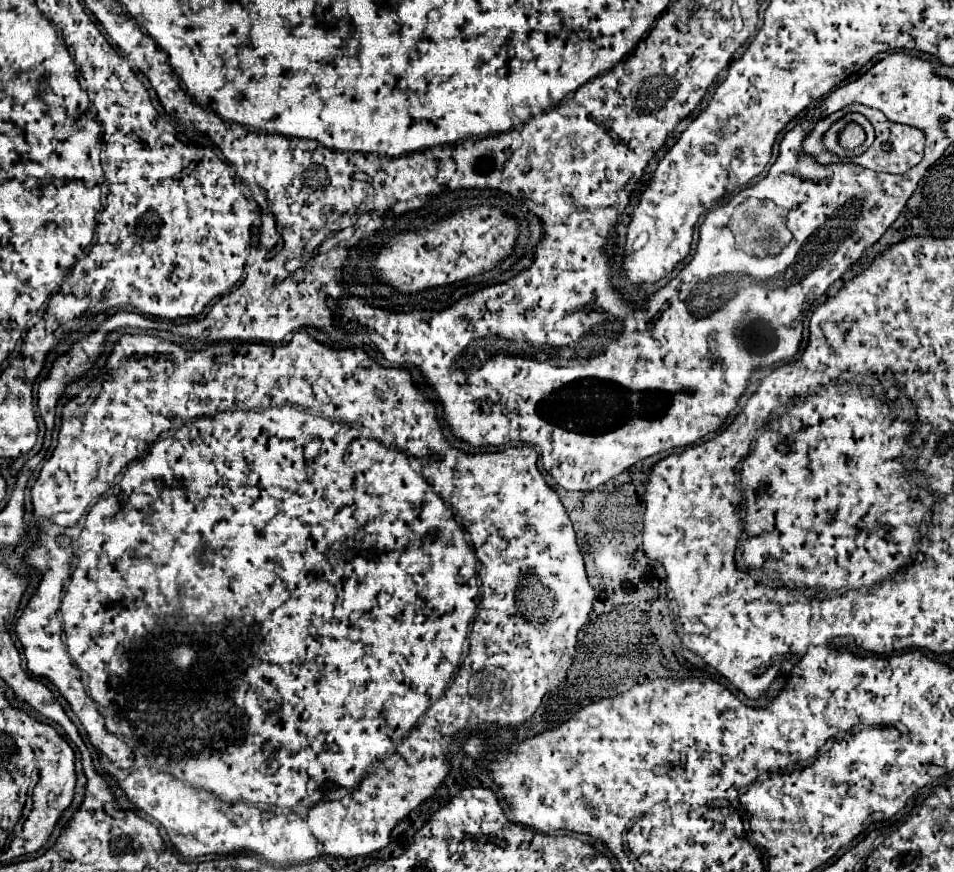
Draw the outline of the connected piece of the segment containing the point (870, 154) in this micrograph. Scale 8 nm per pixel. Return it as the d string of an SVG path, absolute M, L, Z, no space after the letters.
M853 105L847 107L845 113L849 111L857 111L861 115L865 115L871 125L875 127L875 141L873 145L859 157L853 157L853 163L871 169L871 171L879 171L879 173L905 173L907 169L911 169L913 165L917 165L923 157L923 145L925 145L925 135L909 125L899 125L899 123L891 123L881 111L871 109L871 107L863 107L863 105Z

